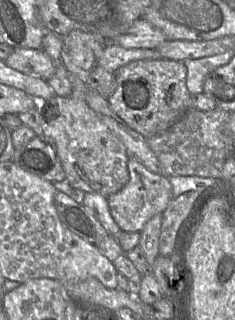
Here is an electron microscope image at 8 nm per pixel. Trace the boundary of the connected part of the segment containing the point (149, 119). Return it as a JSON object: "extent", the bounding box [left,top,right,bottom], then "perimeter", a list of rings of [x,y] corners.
{"extent":[108,58,191,138],"perimeter":[[[164,58],[132,61],[114,73],[116,88],[108,98],[111,110],[145,138],[162,134],[191,107],[186,86],[187,69],[182,61]]]}

